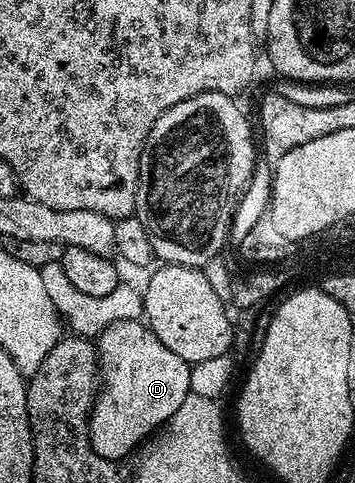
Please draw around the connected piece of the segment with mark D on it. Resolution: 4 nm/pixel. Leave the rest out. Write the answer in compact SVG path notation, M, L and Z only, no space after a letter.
M140 320L110 324L98 335L94 345L100 359L101 383L88 416L90 444L98 456L121 460L147 434L155 435L174 412L178 412L186 396L192 393L192 366L182 360L182 356L174 356L174 352Z

